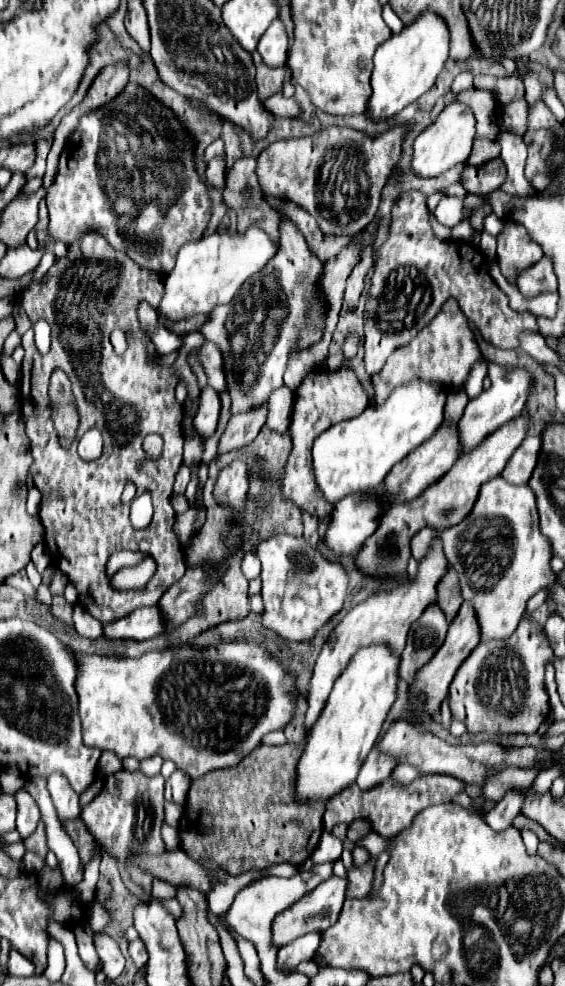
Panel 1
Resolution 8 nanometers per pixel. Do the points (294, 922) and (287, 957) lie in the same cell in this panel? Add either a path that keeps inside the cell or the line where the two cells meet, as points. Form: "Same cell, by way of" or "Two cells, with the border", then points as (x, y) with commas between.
Two cells, with the border (279, 947), (289, 944), (292, 940), (297, 940), (300, 936), (305, 936), (310, 932), (321, 933)

